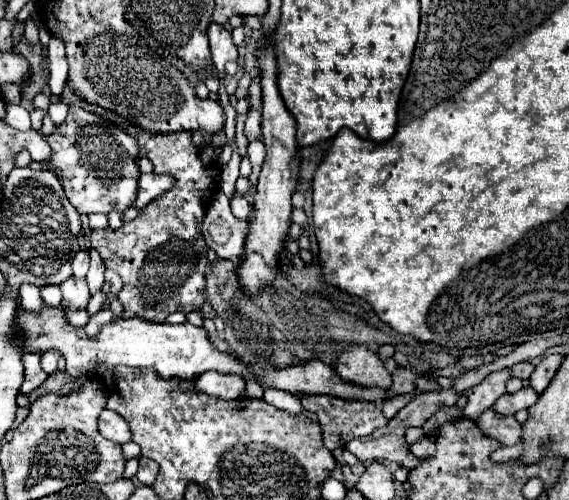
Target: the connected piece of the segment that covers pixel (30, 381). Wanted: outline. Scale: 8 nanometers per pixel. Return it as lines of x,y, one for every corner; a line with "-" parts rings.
23,353
23,365
25,365
25,381
21,387
23,395
29,395
47,379
47,373
41,369
39,359
41,359
41,353

